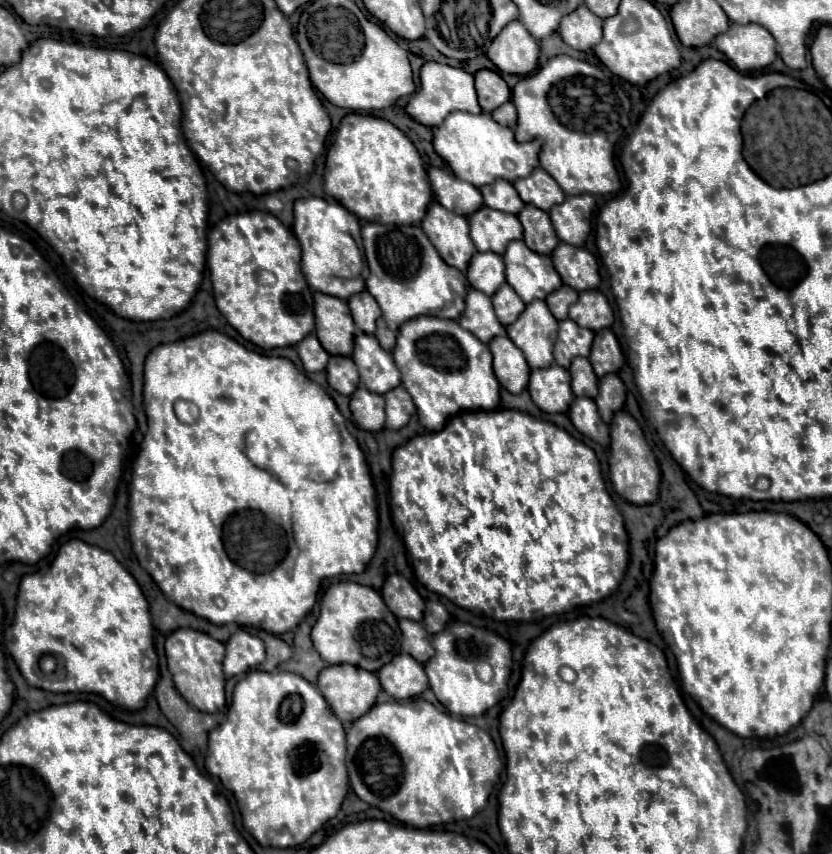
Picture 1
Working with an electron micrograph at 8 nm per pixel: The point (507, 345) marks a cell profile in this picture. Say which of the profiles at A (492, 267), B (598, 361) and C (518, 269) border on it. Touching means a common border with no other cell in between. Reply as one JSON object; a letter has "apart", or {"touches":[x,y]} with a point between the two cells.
{"A":"apart","B":"apart","C":"apart"}

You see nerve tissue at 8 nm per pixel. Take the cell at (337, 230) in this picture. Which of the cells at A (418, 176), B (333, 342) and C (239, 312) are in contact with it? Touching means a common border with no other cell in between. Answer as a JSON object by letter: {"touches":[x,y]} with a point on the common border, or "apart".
{"A":{"touches":[350,211]},"B":{"touches":[330,295]},"C":{"touches":[300,262]}}

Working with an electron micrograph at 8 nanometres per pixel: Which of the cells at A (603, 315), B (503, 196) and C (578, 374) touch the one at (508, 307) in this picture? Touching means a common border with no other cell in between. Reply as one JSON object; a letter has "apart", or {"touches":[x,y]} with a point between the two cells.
{"A":"apart","B":"apart","C":"apart"}

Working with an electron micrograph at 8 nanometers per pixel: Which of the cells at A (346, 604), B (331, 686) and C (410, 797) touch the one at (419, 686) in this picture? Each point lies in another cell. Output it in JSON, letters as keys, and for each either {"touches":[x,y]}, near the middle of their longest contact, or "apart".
{"A":{"touches":[389,662]},"B":{"touches":[378,680]},"C":{"touches":[404,700]}}

